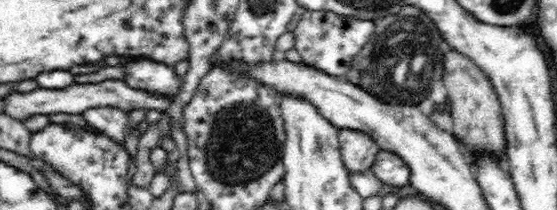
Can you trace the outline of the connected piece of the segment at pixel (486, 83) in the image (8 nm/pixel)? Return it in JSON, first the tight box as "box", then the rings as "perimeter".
{"box":[441,48,506,155],"perimeter":[[[450,48],[443,58],[441,79],[447,90],[447,100],[450,104],[449,112],[453,120],[452,134],[457,139],[463,140],[460,143],[462,147],[467,144],[472,155],[476,149],[490,149],[494,151],[494,155],[501,155],[506,146],[503,112],[499,96],[496,94],[493,83],[487,77],[487,73],[480,69],[472,58]]]}

